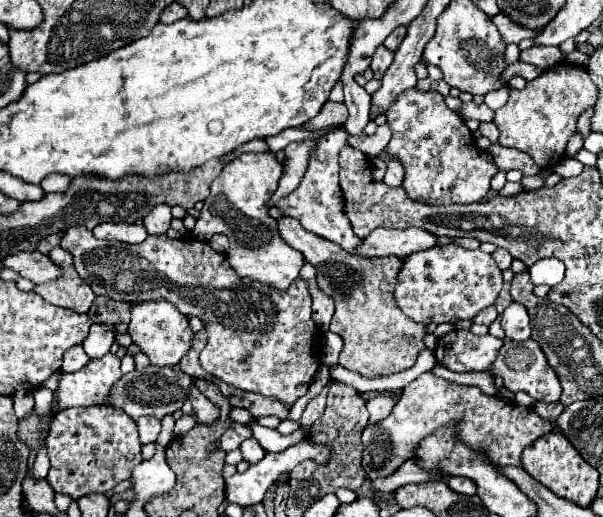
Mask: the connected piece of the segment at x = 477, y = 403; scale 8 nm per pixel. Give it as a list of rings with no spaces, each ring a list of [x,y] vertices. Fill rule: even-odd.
[[[427,371],[403,389],[399,403],[383,421],[363,429],[361,465],[367,477],[375,481],[395,473],[403,461],[415,455],[419,443],[431,435],[433,429],[443,425],[455,425],[457,437],[465,441],[469,449],[487,455],[495,465],[519,465],[521,451],[553,429],[551,423],[541,419],[531,407],[505,403],[497,395],[485,395],[479,387],[455,385]]]

